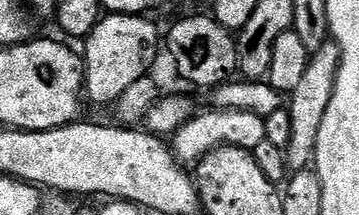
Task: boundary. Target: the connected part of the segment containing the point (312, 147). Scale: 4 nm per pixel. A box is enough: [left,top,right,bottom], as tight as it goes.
[283,42,341,172]

